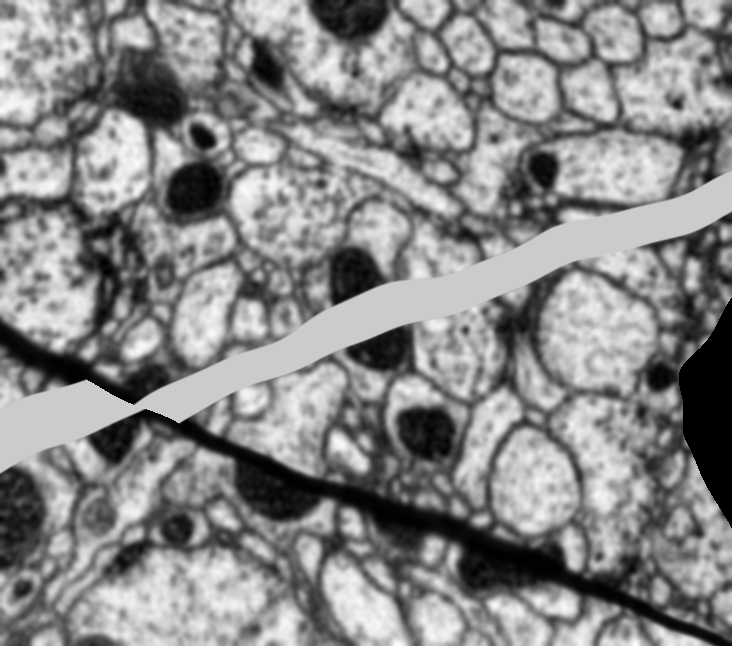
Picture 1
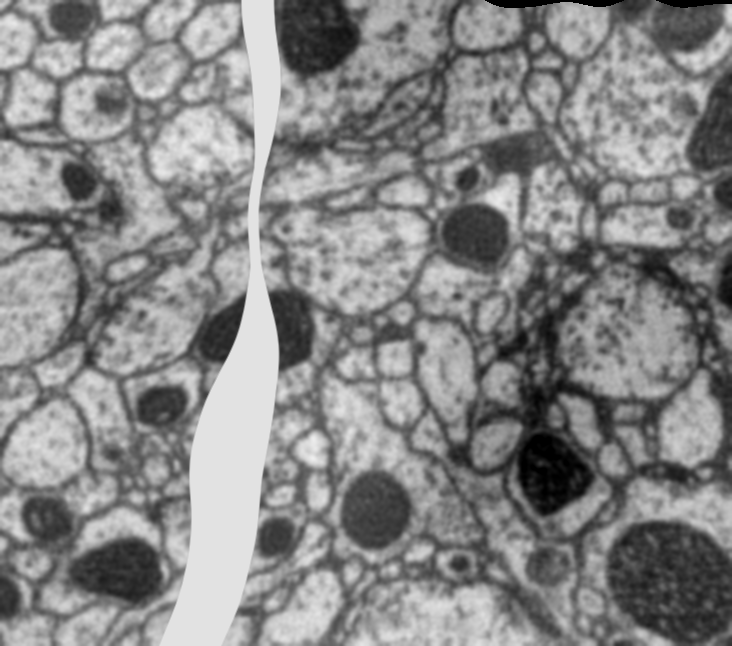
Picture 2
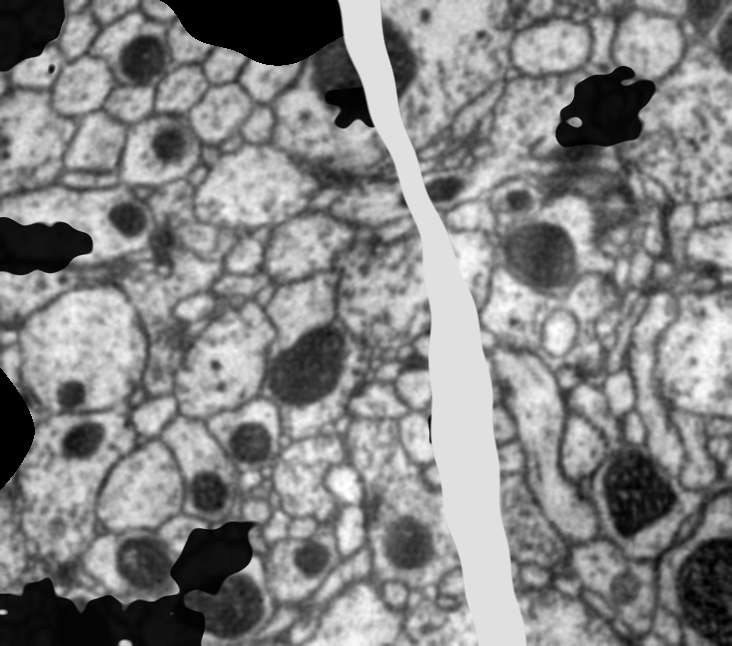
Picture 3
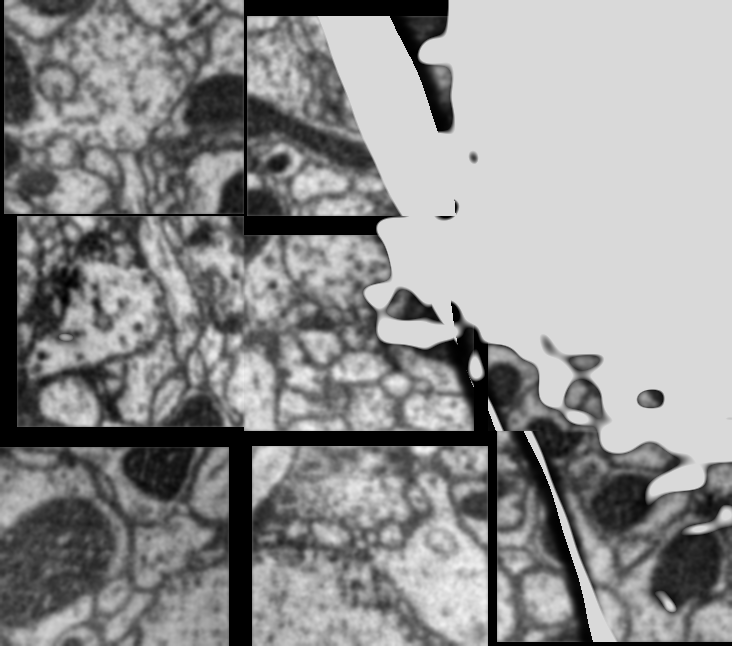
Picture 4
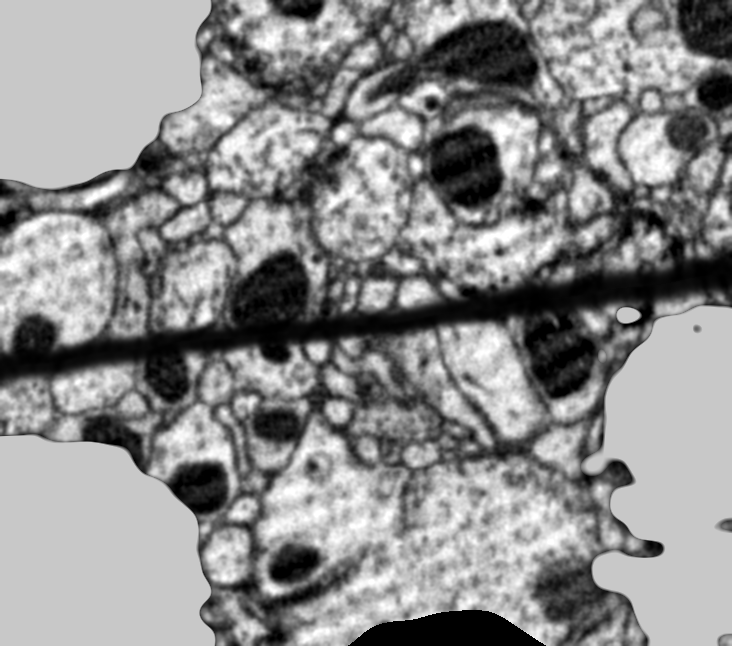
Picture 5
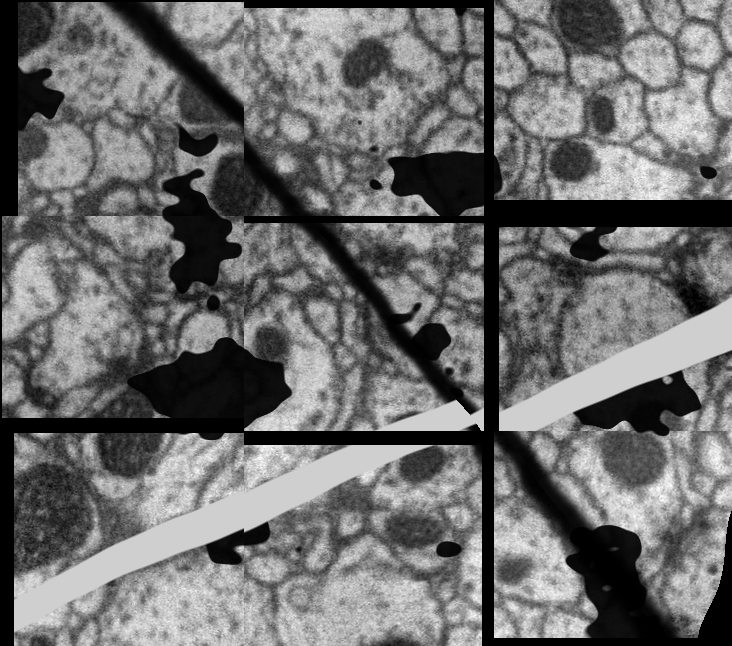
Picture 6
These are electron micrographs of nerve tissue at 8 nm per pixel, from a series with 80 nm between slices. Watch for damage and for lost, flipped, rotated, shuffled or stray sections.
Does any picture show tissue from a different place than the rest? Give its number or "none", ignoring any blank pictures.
none

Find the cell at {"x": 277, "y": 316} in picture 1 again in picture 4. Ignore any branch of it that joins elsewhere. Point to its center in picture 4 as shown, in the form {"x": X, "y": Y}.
{"x": 357, "y": 366}

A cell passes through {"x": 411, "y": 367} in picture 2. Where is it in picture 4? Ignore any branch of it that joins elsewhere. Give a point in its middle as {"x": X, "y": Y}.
{"x": 323, "y": 346}

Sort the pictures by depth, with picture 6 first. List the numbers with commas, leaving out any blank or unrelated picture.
6, 5, 4, 3, 2, 1

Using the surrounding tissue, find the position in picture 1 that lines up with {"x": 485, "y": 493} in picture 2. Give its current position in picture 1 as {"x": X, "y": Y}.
{"x": 171, "y": 448}

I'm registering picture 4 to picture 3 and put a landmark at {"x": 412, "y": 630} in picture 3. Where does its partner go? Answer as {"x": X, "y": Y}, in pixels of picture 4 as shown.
{"x": 376, "y": 577}

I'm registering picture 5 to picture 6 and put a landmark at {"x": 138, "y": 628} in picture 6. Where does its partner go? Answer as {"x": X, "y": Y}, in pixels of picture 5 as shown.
{"x": 560, "y": 531}

